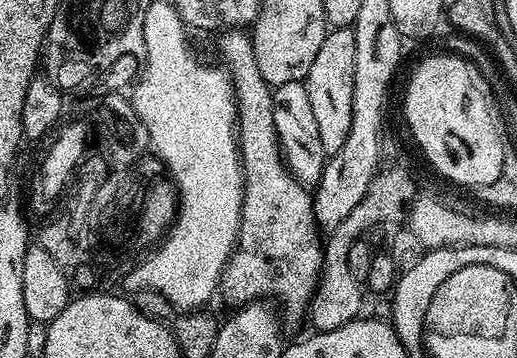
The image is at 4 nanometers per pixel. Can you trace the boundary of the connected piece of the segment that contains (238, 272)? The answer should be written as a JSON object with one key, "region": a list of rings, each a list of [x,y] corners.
{"region":[[[240,28],[226,29],[218,37],[221,37],[217,41],[217,49],[221,52],[222,57],[220,60],[223,62],[224,68],[229,74],[229,80],[233,83],[233,96],[237,98],[237,124],[235,126],[235,132],[237,135],[237,147],[241,154],[241,172],[245,175],[245,194],[243,195],[243,203],[241,204],[241,230],[237,236],[237,245],[233,249],[233,254],[229,256],[229,261],[225,265],[225,270],[221,272],[219,297],[222,297],[227,304],[233,305],[232,307],[240,307],[249,304],[251,301],[264,301],[268,299],[270,302],[276,303],[279,306],[280,312],[283,314],[286,322],[304,322],[309,312],[309,304],[313,298],[313,292],[317,289],[317,281],[321,277],[321,268],[325,266],[323,234],[321,230],[317,228],[317,219],[315,217],[315,211],[313,210],[313,195],[306,186],[299,184],[299,182],[293,178],[292,171],[289,170],[289,166],[285,163],[285,158],[281,152],[281,143],[277,140],[277,132],[275,131],[273,89],[265,82],[263,75],[259,75],[259,66],[255,64],[255,51],[253,50],[252,36],[250,36],[244,28]]]}

